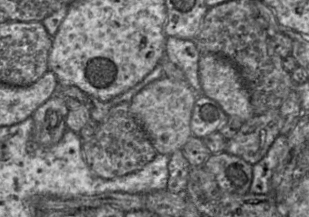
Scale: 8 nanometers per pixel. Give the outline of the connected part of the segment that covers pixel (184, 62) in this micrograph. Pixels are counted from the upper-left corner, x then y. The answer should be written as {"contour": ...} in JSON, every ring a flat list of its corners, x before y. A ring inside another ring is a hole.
{"contour":[[167,36,165,56,181,69,197,97,203,96,199,78,200,52,194,41]]}

